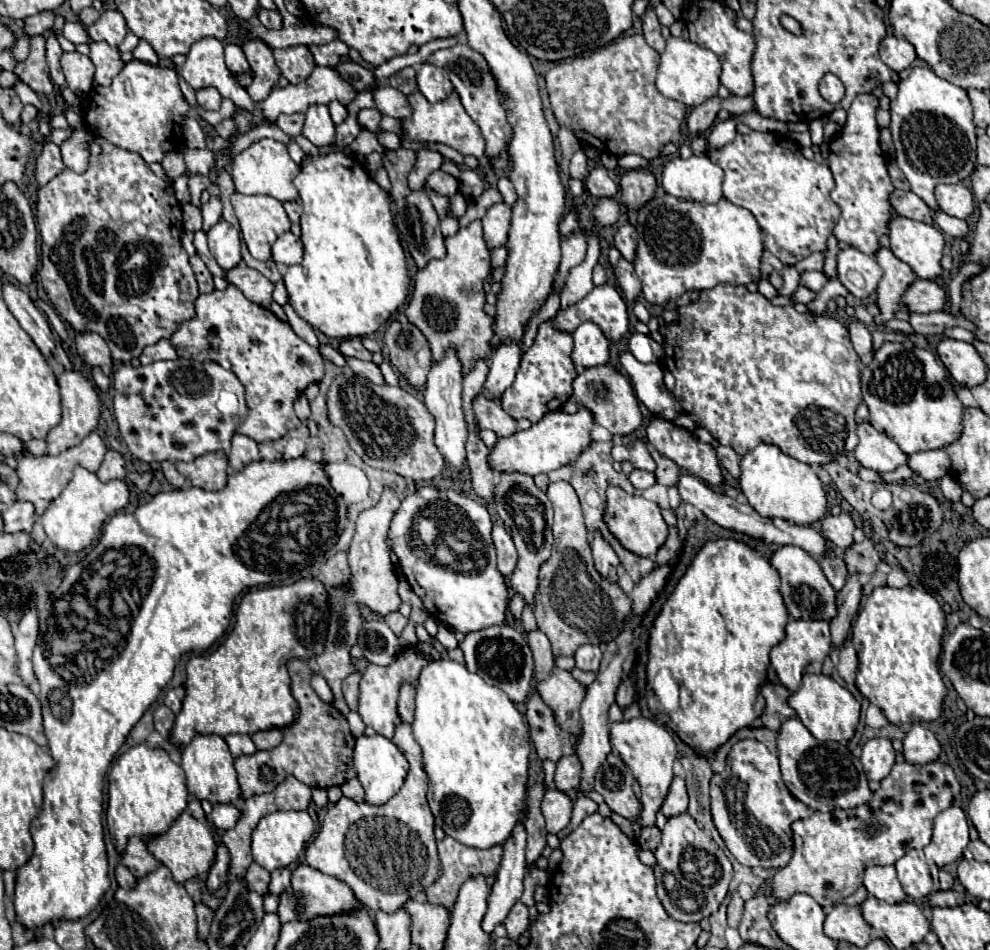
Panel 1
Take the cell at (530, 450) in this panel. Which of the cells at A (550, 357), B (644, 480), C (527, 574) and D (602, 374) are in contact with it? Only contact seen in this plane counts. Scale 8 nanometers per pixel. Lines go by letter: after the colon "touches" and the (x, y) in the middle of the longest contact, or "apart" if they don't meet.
A: touches (545, 414)
B: apart
C: touches (517, 471)
D: touches (578, 409)

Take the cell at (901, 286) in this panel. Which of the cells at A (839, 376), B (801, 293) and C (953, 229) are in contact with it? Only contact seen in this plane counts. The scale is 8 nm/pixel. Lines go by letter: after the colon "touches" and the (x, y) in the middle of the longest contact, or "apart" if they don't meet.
A: apart
B: apart
C: apart

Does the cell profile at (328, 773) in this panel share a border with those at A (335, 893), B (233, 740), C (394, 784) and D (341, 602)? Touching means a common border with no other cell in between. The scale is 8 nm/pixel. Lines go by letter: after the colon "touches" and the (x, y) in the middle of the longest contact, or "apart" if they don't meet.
A: apart
B: touches (245, 754)
C: touches (352, 758)
D: touches (338, 710)

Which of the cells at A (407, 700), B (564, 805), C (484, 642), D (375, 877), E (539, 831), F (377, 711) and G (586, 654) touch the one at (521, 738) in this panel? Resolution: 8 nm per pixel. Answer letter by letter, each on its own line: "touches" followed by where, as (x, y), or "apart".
A: touches (414, 704)
B: apart
C: touches (490, 684)
D: touches (425, 773)
E: touches (526, 795)
F: touches (420, 671)
G: apart

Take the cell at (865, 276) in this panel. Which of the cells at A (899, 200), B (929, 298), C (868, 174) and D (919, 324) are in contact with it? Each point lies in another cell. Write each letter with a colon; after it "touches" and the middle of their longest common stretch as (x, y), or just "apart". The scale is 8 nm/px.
A: apart
B: apart
C: touches (862, 251)
D: apart

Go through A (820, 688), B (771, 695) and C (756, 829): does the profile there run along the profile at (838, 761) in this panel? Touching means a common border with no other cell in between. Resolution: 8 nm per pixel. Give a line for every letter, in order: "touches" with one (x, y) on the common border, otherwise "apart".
A: touches (816, 737)
B: touches (784, 721)
C: touches (787, 787)

